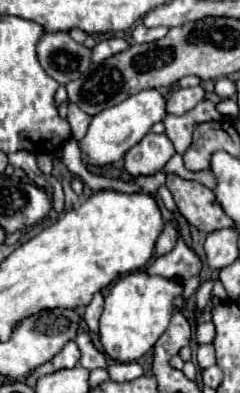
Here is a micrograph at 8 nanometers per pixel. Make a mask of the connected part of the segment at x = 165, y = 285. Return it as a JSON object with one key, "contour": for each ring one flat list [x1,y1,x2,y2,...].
{"contour":[[132,272,122,276,106,296,106,306,100,318,100,342,116,362,136,362,142,358,156,340,166,332,174,306,182,306,182,284,160,276,148,276,144,272]]}

